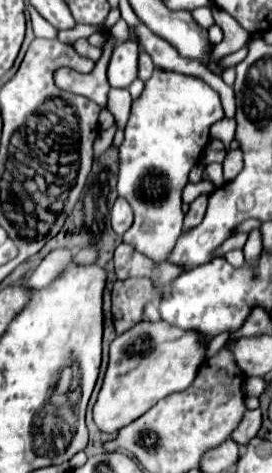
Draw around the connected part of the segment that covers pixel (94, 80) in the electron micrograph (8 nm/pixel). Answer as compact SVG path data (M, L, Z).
M107 35L105 45L101 47L103 55L101 59L95 63L95 69L89 74L81 74L74 70L69 70L65 67L65 79L55 79L57 85L61 89L69 89L77 95L85 95L93 101L97 101L101 107L105 107L107 103L107 93L109 93L109 83L107 83L107 65L111 59L111 53L115 49L115 37Z

